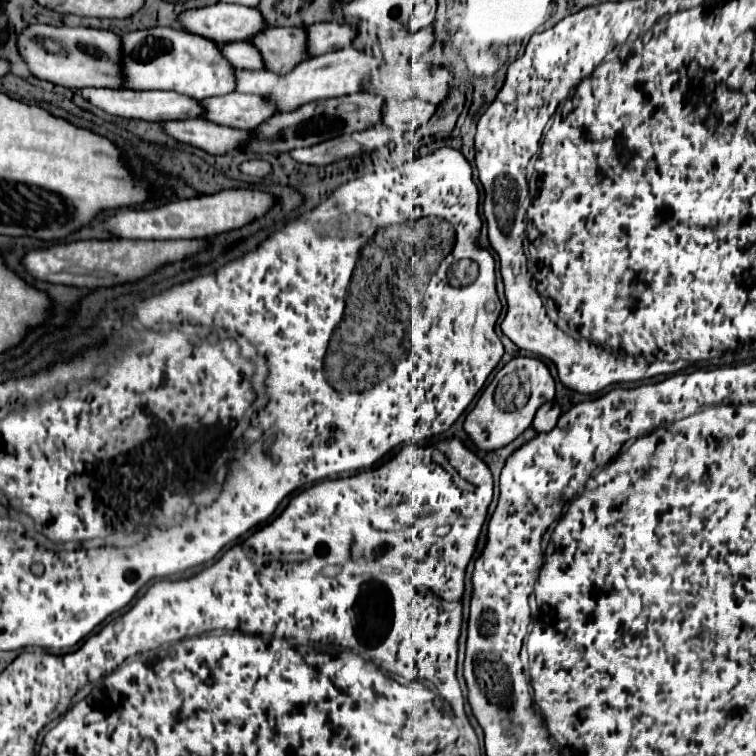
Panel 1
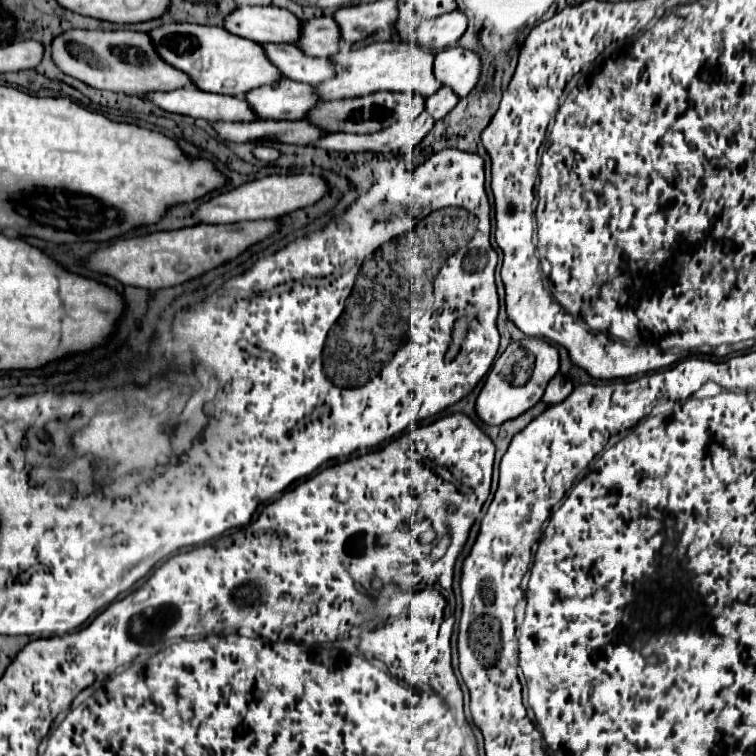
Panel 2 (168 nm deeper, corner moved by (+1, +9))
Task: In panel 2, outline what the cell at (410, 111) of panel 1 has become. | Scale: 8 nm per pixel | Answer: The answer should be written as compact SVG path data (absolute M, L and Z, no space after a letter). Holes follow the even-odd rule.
M439 88L433 96L427 96L425 98L425 112L431 114L435 120L443 118L455 104L457 104L457 96L453 94L451 88Z

